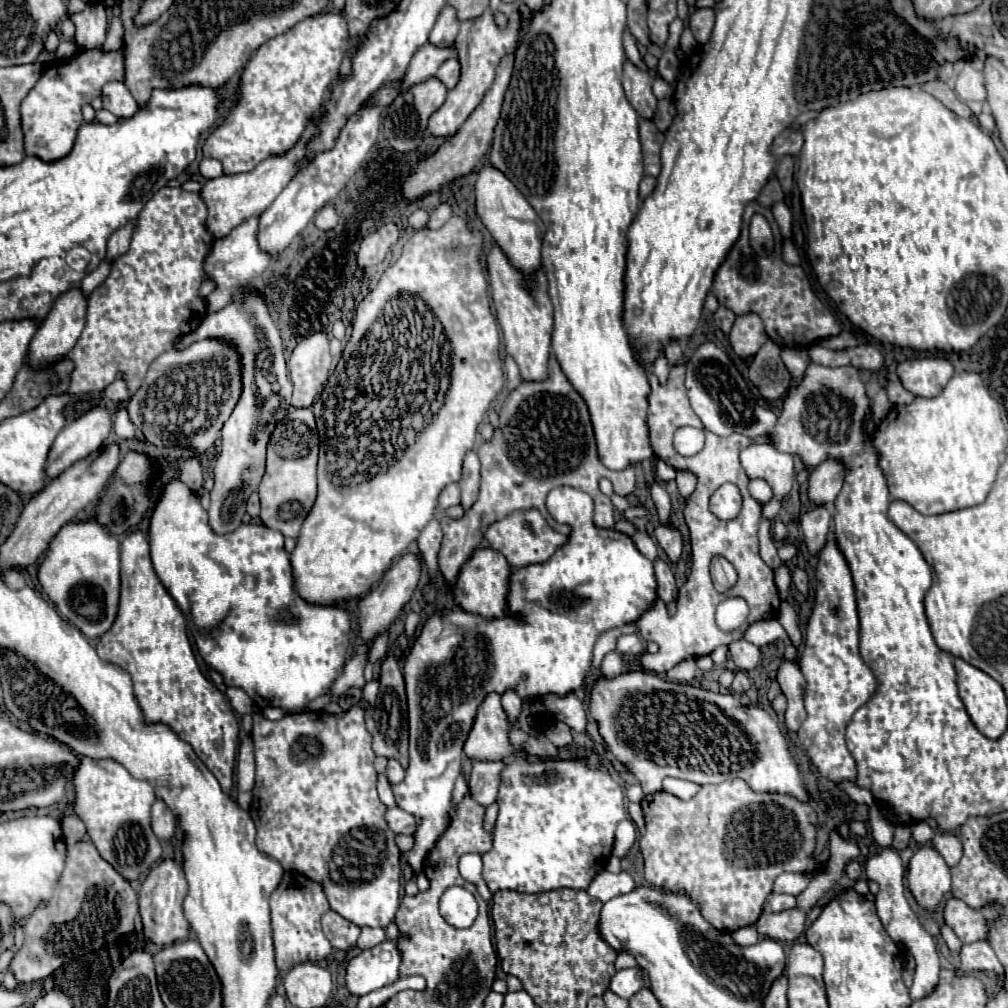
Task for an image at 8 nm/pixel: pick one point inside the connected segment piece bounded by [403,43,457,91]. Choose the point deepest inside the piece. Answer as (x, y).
(428, 59)

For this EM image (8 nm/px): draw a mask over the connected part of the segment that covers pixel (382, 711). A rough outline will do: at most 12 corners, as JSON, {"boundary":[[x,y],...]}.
{"boundary":[[395,655],[381,663],[373,751],[407,767],[407,697]]}

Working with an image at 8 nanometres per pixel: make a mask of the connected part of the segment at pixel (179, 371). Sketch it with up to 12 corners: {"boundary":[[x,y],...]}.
{"boundary":[[223,341],[167,351],[127,411],[157,447],[209,449],[241,391]]}

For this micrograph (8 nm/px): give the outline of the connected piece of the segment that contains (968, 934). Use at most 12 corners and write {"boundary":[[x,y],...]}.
{"boundary":[[961,899],[945,905],[945,923],[963,943],[987,937],[999,905],[971,909]]}

